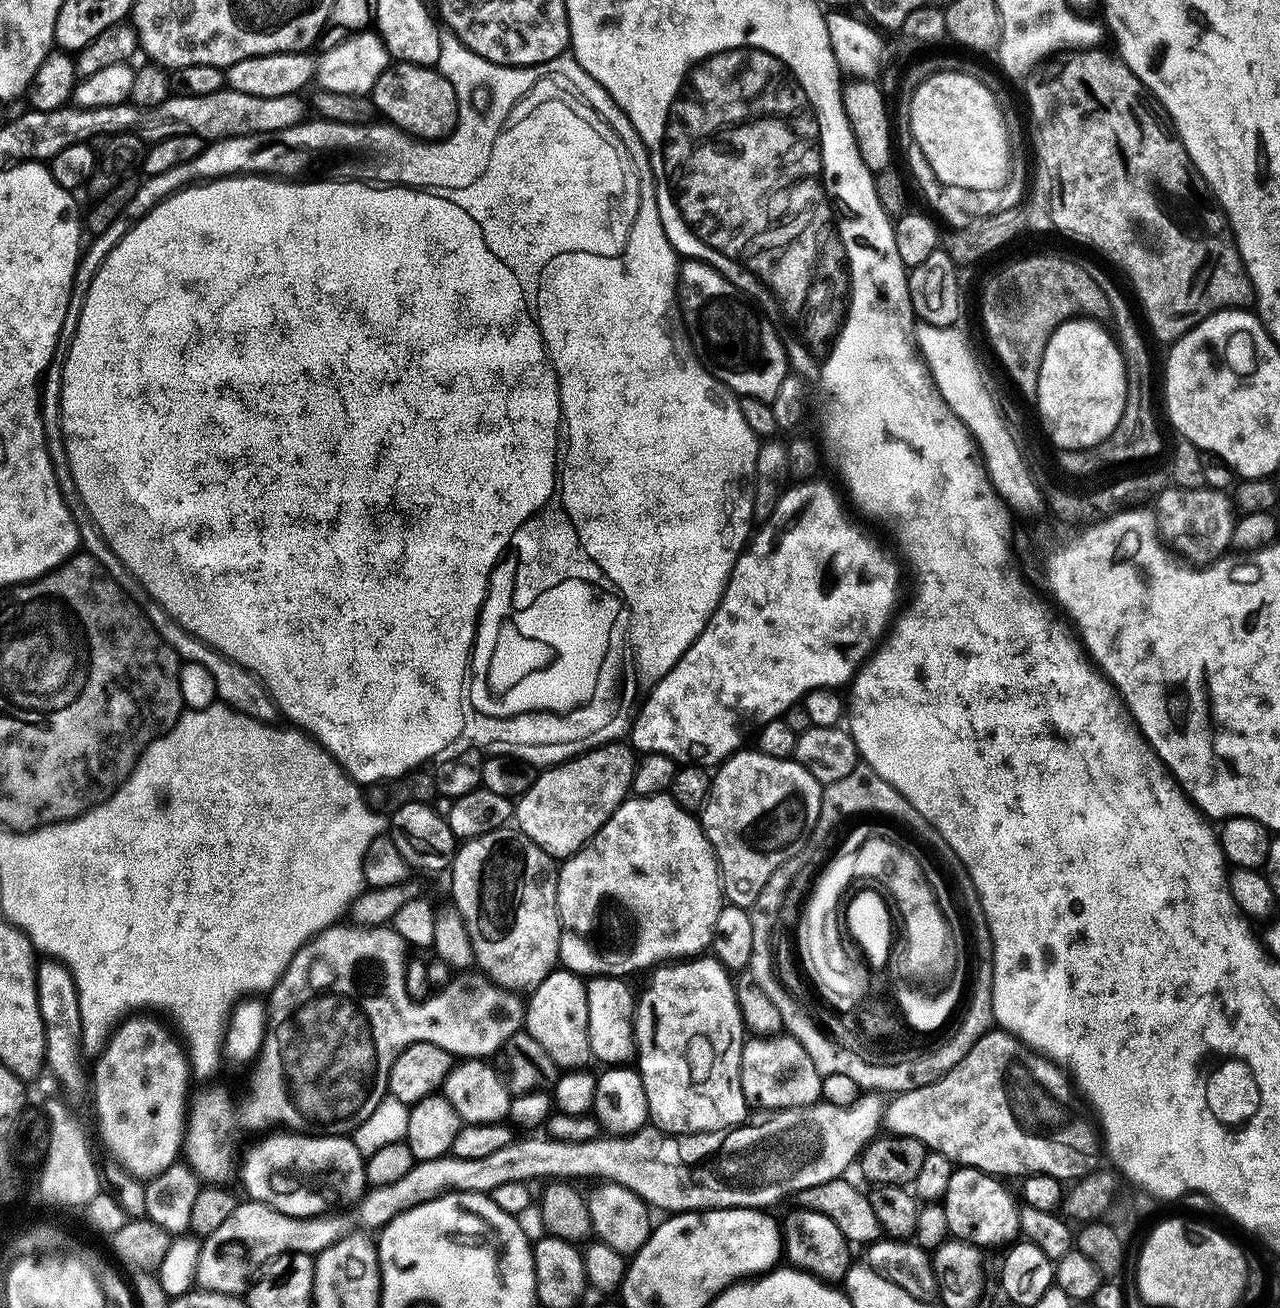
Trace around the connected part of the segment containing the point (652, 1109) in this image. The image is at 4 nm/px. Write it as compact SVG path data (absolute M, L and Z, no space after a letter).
M701 954L691 958L681 959L679 962L664 962L651 969L652 977L644 988L644 993L635 997L636 1009L632 1015L634 1022L634 1038L636 1039L636 1054L634 1067L642 1078L642 1090L646 1090L646 1106L648 1107L648 1119L661 1132L667 1132L673 1136L695 1136L697 1132L710 1132L723 1134L730 1128L738 1128L749 1119L750 1109L746 1098L742 1094L742 1082L740 1081L740 1063L742 1062L742 1050L746 1039L746 1029L742 1022L742 1014L738 1010L736 990L733 977L729 969L725 968L715 955Z

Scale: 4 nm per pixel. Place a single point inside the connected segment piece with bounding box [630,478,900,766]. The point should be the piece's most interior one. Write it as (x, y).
(809, 600)

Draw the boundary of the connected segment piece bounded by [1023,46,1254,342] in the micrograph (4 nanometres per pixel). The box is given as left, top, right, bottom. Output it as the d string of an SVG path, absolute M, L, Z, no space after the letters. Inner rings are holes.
M1097 46L1094 48L1078 48L1075 50L1065 51L1063 54L1057 54L1047 61L1046 66L1037 66L1028 73L1026 79L1023 81L1024 92L1028 95L1028 108L1032 111L1030 114L1030 124L1040 124L1040 148L1048 148L1048 152L1044 152L1044 156L1048 156L1048 160L1053 160L1056 164L1056 179L1058 181L1058 195L1056 197L1056 205L1054 206L1054 226L1057 233L1065 232L1068 236L1077 236L1080 240L1085 240L1092 248L1097 248L1102 255L1108 260L1113 260L1122 271L1128 275L1128 280L1132 283L1132 288L1136 291L1136 296L1140 299L1140 308L1144 311L1144 316L1148 319L1147 331L1152 331L1154 335L1160 340L1168 340L1167 342L1175 342L1184 336L1194 326L1198 326L1198 322L1202 322L1206 318L1210 318L1215 312L1225 312L1228 308L1239 308L1241 310L1247 309L1253 303L1254 293L1252 291L1252 279L1248 277L1246 266L1242 262L1242 258L1238 254L1238 246L1236 239L1232 237L1232 230L1228 227L1228 220L1224 217L1224 213L1220 211L1219 207L1214 206L1213 201L1209 199L1210 189L1208 183L1202 178L1202 174L1194 166L1194 162L1190 158L1190 154L1186 154L1186 146L1182 146L1180 137L1176 135L1172 121L1168 119L1167 112L1163 111L1159 104L1156 103L1151 92L1145 88L1142 81L1136 77L1130 70L1130 66L1126 66L1126 62L1121 60L1119 55L1113 54L1111 51L1103 52L1103 47Z

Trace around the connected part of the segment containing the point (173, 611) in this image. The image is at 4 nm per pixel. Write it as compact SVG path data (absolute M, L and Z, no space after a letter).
M237 174L237 175L235 175L235 176L229 176L229 177L227 177L227 178L221 178L221 179L218 179L218 180L209 180L209 181L207 181L207 182L197 182L197 183L195 183L195 184L193 184L193 185L191 185L191 186L189 186L189 187L187 187L187 188L182 188L182 189L180 189L180 191L179 191L179 192L175 192L175 194L173 194L173 195L172 195L172 196L167 196L167 197L166 197L166 199L164 199L164 200L163 200L163 201L162 201L162 202L161 202L161 204L156 204L156 205L154 205L154 207L153 207L153 208L151 208L151 209L150 209L150 211L149 211L149 212L148 212L148 213L146 213L146 215L144 215L144 216L142 216L142 217L139 217L139 219L137 219L137 220L136 220L136 221L135 221L135 223L133 223L133 224L132 224L132 225L131 225L131 227L129 227L129 229L128 229L128 233L126 233L126 234L125 234L125 235L124 235L124 236L123 236L123 237L122 237L122 239L120 239L120 241L119 241L119 242L118 242L118 246L114 246L114 250L110 250L110 254L106 254L106 258L105 258L105 259L104 259L104 261L103 261L103 262L102 262L102 266L101 266L101 267L100 267L100 268L99 268L99 269L98 269L98 271L96 271L96 273L95 273L95 274L94 274L94 282L90 282L90 290L86 290L86 302L82 302L82 314L81 314L81 315L80 315L80 317L79 317L79 318L78 318L78 326L77 326L77 327L76 327L76 329L75 329L75 330L74 330L74 338L73 338L73 339L72 339L72 341L71 341L71 342L70 342L70 350L69 350L69 351L68 351L68 357L67 357L67 358L66 358L66 362L65 362L65 363L64 363L64 369L63 369L63 370L62 370L62 382L61 382L61 383L60 383L60 385L58 385L58 411L59 411L59 413L60 413L60 422L59 422L59 424L60 424L60 425L61 425L61 426L62 426L62 434L63 434L63 435L64 435L64 449L65 449L65 450L66 450L66 458L67 458L67 459L68 459L68 465L69 465L69 466L70 466L70 474L71 474L71 475L72 475L72 477L73 477L73 478L74 478L74 486L78 486L78 494L79 494L79 495L80 495L80 497L81 497L81 498L82 498L82 502L83 502L83 503L84 503L84 505L85 505L85 506L86 506L86 510L87 510L87 511L88 511L88 513L89 513L89 514L90 514L90 518L91 518L91 519L92 519L92 520L93 520L93 521L94 521L94 522L95 522L95 523L96 523L96 528L97 528L97 530L98 530L98 531L99 531L99 532L100 532L100 534L101 534L101 536L103 536L103 538L104 538L104 541L106 541L106 542L107 542L107 544L108 544L108 548L109 548L109 549L110 549L110 550L111 550L111 552L113 552L113 554L115 554L115 555L116 555L116 556L117 556L117 558L118 558L118 559L120 559L120 561L121 561L121 562L122 562L122 563L124 563L124 569L126 569L126 571L127 571L127 572L129 572L129 573L130 573L130 574L131 574L131 575L132 575L132 576L133 576L133 577L134 577L134 580L135 580L135 576L136 576L136 581L135 581L135 583L136 583L136 584L137 584L137 585L139 585L139 587L141 587L141 588L143 588L143 589L144 589L144 591L145 591L145 592L147 592L147 593L148 593L148 595L149 595L149 597L151 597L151 599L153 599L153 600L156 600L156 601L157 601L157 602L158 602L158 606L162 606L162 610L166 610L166 614L170 614L170 618L171 618L171 619L172 619L172 620L176 620L176 621L178 621L178 623L180 623L180 625L182 625L182 626L183 626L183 628L184 628L184 629L186 629L186 631L188 631L188 632L189 632L189 634L191 634L191 635L192 635L192 636L195 636L195 637L196 637L196 639L198 639L198 640L201 640L201 641L202 641L202 642L203 642L203 643L204 643L204 644L207 644L207 645L208 645L208 647L210 647L210 648L213 648L213 650L215 650L215 652L219 652L219 653L220 653L220 655L222 655L222 656L224 656L224 657L225 657L225 658L226 658L226 659L227 659L227 660L232 660L232 661L233 661L233 662L234 662L234 663L236 663L236 664L237 664L237 665L238 665L238 666L240 666L240 667L244 667L244 668L245 668L245 669L246 669L246 670L247 670L247 671L250 671L250 672L252 672L252 673L253 673L253 675L255 675L255 676L256 676L256 677L257 677L257 679L259 679L259 680L260 680L260 681L261 681L261 683L262 683L262 684L263 684L263 685L264 685L264 686L265 686L265 688L266 688L266 689L267 689L267 692L268 692L268 693L269 693L269 695L270 695L270 696L271 696L271 697L272 697L272 700L273 700L273 702L274 702L274 703L275 703L275 704L276 704L276 706L277 706L277 709L278 709L278 712L279 712L279 715L280 715L280 716L281 716L281 717L283 717L283 716L285 716L285 718L286 718L286 719L288 719L288 720L293 720L293 722L291 722L291 723L292 723L292 724L293 724L293 725L295 725L295 727L296 727L296 728L297 728L297 729L300 729L300 730L303 730L303 731L304 731L304 732L305 732L305 733L307 733L307 734L308 734L308 735L309 735L309 736L311 736L311 737L312 737L312 739L314 739L314 740L316 740L316 741L317 741L317 743L319 743L319 744L320 744L320 745L321 745L321 747L323 747L323 748L324 748L324 749L325 749L325 750L326 750L326 751L328 751L328 752L329 752L329 753L330 753L330 755L332 755L332 756L333 756L333 758L334 758L334 759L335 759L335 760L336 760L336 761L337 761L337 763L339 763L339 764L340 764L340 765L341 765L341 767L343 767L343 768L344 768L344 770L345 770L345 771L346 771L346 772L347 772L347 773L348 773L348 775L350 775L350 776L351 776L351 777L352 777L352 778L353 778L353 779L354 779L354 780L355 780L355 781L356 781L356 782L357 782L357 784L358 784L358 785L360 785L360 786L367 786L367 785L369 785L369 784L376 784L376 783L377 783L377 782L379 782L379 780L393 780L393 779L394 779L394 778L398 778L398 777L399 777L399 776L405 776L405 775L406 775L406 773L407 773L407 772L415 772L415 771L417 771L417 769L419 769L419 768L420 768L420 767L421 767L421 766L424 766L424 765L427 765L427 764L424 764L424 763L426 763L426 762L427 762L427 760L432 760L432 759L433 759L433 760L432 760L432 761L435 761L435 760L436 760L436 759L437 759L437 757L439 757L439 756L440 756L440 755L441 755L441 754L444 754L444 753L447 753L447 752L448 752L448 751L449 751L449 749L448 749L448 750L447 750L447 748L448 748L448 747L450 747L450 746L451 746L451 744L452 744L452 743L454 743L454 742L455 742L455 740L456 740L456 739L458 739L458 738L459 738L459 736L461 736L461 737L463 737L463 736L464 736L464 735L465 735L465 731L464 731L464 727L463 727L463 726L462 726L462 721L460 721L460 704L461 704L461 702L462 702L462 701L464 701L464 675L465 675L465 674L466 674L466 666L467 666L467 665L468 665L468 651L469 651L469 648L468 648L468 644L472 644L472 628L473 628L473 626L474 626L474 625L475 625L475 624L476 624L476 623L478 623L478 622L479 622L479 621L480 621L480 619L479 619L479 618L478 618L478 609L479 609L479 608L480 608L480 596L484 596L484 580L488 580L488 568L492 568L492 560L496 560L496 551L499 551L499 548L501 548L501 547L502 547L502 545L503 545L503 544L504 544L504 543L505 543L505 542L506 542L506 541L507 541L507 540L508 540L508 536L509 536L509 534L510 534L510 529L511 529L511 528L516 528L516 524L517 524L517 522L518 522L518 519L520 519L520 518L522 518L522 517L523 517L523 515L525 515L525 514L526 514L526 513L527 513L527 512L531 512L531 513L534 513L534 512L535 512L535 511L537 511L537 510L538 510L538 508L539 508L539 507L540 507L540 505L541 505L541 500L543 500L543 495L548 495L548 494L549 494L549 493L550 493L550 491L552 491L552 490L554 490L554 489L555 489L555 487L554 487L554 485L553 485L553 484L551 484L551 483L550 483L550 442L551 442L551 441L552 441L552 428L553 428L553 426L555 426L555 424L556 424L556 388L552 388L552 376L551 376L551 375L550 375L550 374L549 374L549 372L548 372L548 368L544 368L544 359L545 359L545 358L547 358L547 356L548 356L548 354L547 354L547 352L545 352L545 350L544 350L544 339L543 339L543 338L542 338L542 334L541 334L541 333L540 333L540 328L539 328L539 326L538 326L538 325L537 325L537 324L536 324L536 318L535 318L535 315L533 315L533 313L532 313L532 312L531 312L531 311L530 311L530 304L529 304L529 301L528 301L528 304L527 304L527 302L526 302L526 301L524 301L524 288L523 288L523 286L522 286L522 285L520 285L520 284L523 284L523 283L522 283L522 280L521 280L521 277L519 277L519 276L517 276L517 275L516 275L516 273L515 273L515 272L512 272L512 271L510 271L510 269L508 269L508 267L506 267L506 265L505 265L505 264L504 264L504 263L503 263L503 262L501 262L501 260L499 260L499 259L498 259L498 257L496 257L496 255L494 255L494 254L493 254L493 253L492 253L492 251L491 251L491 250L490 250L490 246L486 246L486 238L485 238L485 237L484 237L484 235L483 235L483 234L482 234L482 230L481 230L481 229L480 229L480 227L479 227L479 226L478 226L478 222L474 222L474 218L473 218L473 217L472 217L472 214L471 214L471 212L467 212L467 210L465 210L465 208L463 208L463 207L462 207L462 206L458 206L458 205L457 205L457 204L455 204L455 203L454 203L454 202L450 202L450 201L449 201L449 200L447 200L447 199L446 199L446 198L438 198L438 197L437 197L437 196L435 196L435 195L434 195L434 194L430 194L430 193L429 193L429 192L419 192L419 190L418 190L418 189L417 189L417 188L402 188L402 187L399 187L399 186L377 186L377 185L375 185L375 184L362 184L362 183L360 183L360 181L359 181L359 180L312 180L312 181L311 181L311 182L293 182L293 181L292 181L292 180L291 180L291 179L288 179L288 178L269 178L269 177L268 177L268 176L267 176L267 175L264 175L264 174Z

